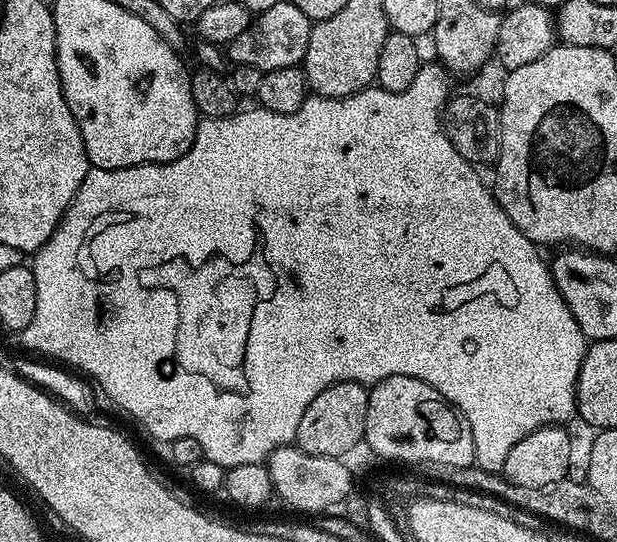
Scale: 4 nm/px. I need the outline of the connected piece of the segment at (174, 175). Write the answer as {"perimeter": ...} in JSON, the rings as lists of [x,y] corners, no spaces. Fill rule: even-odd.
{"perimeter":[[[440,63],[422,64],[419,75],[415,75],[415,83],[407,87],[407,91],[392,93],[380,87],[366,87],[353,93],[349,97],[319,97],[316,95],[306,96],[303,107],[291,115],[279,115],[275,111],[267,111],[260,107],[253,109],[242,108],[240,111],[231,114],[230,117],[207,117],[198,120],[197,134],[191,143],[191,147],[179,159],[168,161],[162,165],[136,165],[126,169],[95,169],[90,168],[89,174],[83,179],[75,199],[67,207],[67,211],[62,215],[61,222],[55,227],[51,239],[38,249],[31,261],[31,268],[35,275],[35,315],[31,315],[31,323],[22,329],[19,334],[19,340],[30,349],[30,354],[46,353],[46,358],[52,359],[57,363],[70,361],[74,365],[74,370],[80,371],[86,378],[95,382],[96,388],[102,393],[105,392],[119,408],[125,413],[130,413],[147,432],[153,437],[158,437],[164,443],[172,443],[175,439],[195,439],[199,443],[202,454],[208,460],[224,465],[226,469],[242,465],[243,463],[262,463],[274,449],[280,445],[292,445],[297,439],[297,428],[299,419],[303,419],[303,411],[327,387],[331,387],[340,381],[357,381],[360,385],[372,387],[378,381],[388,377],[417,377],[423,383],[427,383],[444,401],[449,402],[458,413],[461,414],[467,424],[471,427],[471,439],[475,443],[475,451],[478,455],[484,453],[497,453],[504,455],[519,443],[531,431],[541,429],[544,425],[561,425],[570,416],[571,418],[577,412],[577,376],[579,367],[585,358],[587,348],[587,339],[575,323],[575,315],[563,303],[563,295],[553,282],[553,274],[547,261],[540,257],[538,246],[523,235],[511,223],[511,219],[503,211],[501,204],[497,202],[496,196],[487,186],[481,182],[481,177],[476,173],[478,170],[447,139],[445,126],[443,124],[443,109],[445,102],[451,96],[449,90],[450,74],[444,65]]]}

